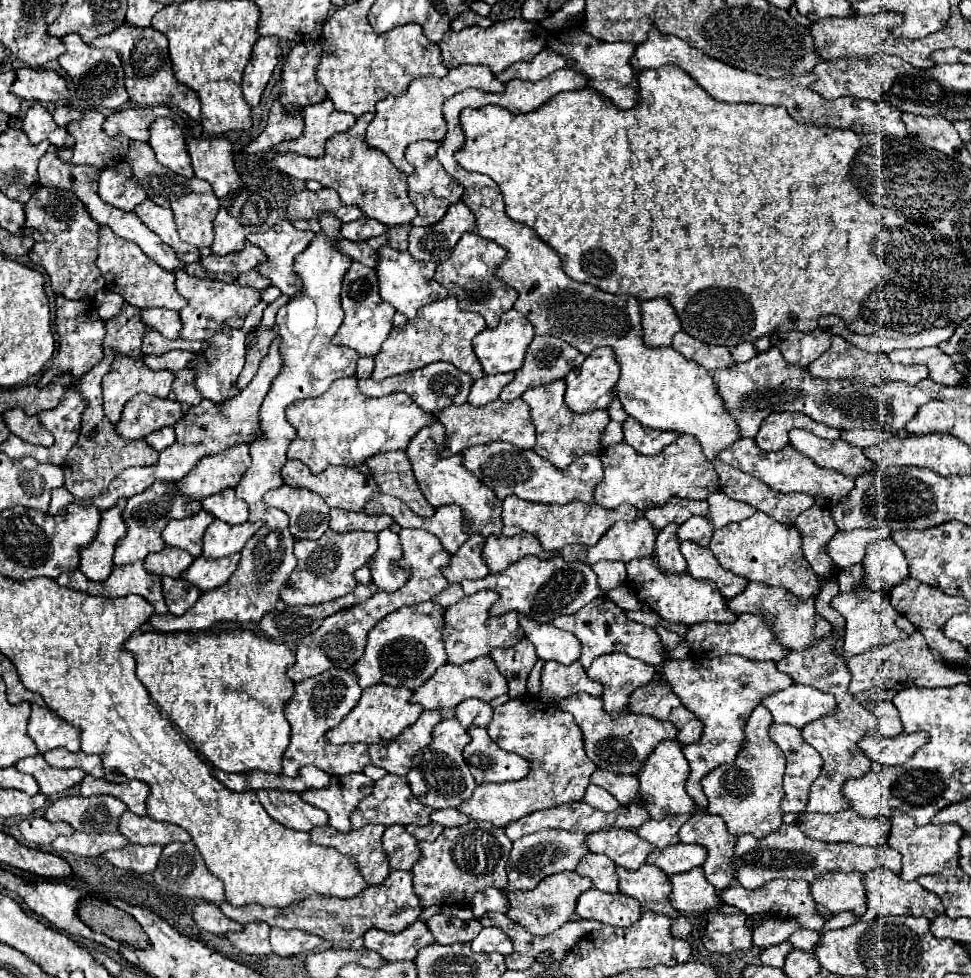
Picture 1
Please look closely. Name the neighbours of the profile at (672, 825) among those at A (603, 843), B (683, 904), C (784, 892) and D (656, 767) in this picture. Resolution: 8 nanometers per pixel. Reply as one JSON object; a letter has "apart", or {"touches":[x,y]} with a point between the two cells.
{"A":{"touches":[644,839]},"B":"apart","C":"apart","D":{"touches":[669,815]}}

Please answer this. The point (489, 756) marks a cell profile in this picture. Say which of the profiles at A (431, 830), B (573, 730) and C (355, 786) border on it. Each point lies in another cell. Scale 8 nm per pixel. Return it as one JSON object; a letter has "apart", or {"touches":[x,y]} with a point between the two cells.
{"A":"apart","B":{"touches":[507,751]},"C":"apart"}

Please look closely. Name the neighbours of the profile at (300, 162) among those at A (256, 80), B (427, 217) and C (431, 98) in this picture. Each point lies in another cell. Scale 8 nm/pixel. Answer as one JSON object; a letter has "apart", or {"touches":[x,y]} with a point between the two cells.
{"A":"apart","B":{"touches":[409,198]},"C":{"touches":[381,150]}}

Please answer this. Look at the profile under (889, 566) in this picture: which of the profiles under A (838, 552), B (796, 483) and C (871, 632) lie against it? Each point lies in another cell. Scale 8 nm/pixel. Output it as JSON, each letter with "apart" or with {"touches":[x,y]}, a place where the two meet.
{"A":{"touches":[870,543]},"B":"apart","C":{"touches":[872,590]}}

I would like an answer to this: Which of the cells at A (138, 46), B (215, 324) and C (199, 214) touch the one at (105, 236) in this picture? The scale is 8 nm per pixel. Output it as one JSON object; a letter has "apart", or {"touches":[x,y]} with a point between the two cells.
{"A":"apart","B":{"touches":[178,292]},"C":"apart"}

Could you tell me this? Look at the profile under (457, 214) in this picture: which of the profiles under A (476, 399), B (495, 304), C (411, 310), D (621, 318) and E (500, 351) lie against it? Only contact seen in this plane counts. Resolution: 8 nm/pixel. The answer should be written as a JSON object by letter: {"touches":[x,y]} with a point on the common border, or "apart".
{"A":"apart","B":{"touches":[456,244]},"C":{"touches":[419,260]},"D":{"touches":[472,213]},"E":"apart"}

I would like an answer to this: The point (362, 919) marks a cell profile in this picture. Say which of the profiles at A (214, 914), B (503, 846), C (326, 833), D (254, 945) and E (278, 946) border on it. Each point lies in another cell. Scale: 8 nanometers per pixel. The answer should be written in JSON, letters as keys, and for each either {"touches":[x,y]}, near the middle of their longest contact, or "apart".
{"A":{"touches":[230,917]},"B":{"touches":[414,890]},"C":{"touches":[381,882]},"D":{"touches":[258,920]},"E":{"touches":[300,930]}}

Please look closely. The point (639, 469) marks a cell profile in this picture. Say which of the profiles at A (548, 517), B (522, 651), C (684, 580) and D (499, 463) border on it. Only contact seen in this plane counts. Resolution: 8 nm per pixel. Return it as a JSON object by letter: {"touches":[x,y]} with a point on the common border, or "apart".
{"A":{"touches":[618,506]},"B":"apart","C":"apart","D":{"touches":[600,479]}}

